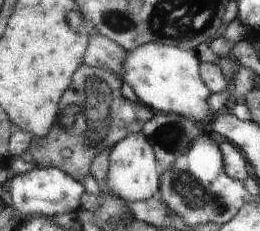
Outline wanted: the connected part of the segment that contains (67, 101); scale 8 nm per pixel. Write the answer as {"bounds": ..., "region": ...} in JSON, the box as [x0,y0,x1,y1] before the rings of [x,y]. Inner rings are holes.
{"bounds":[28,64,155,185],"region":[[[87,64],[80,65],[73,74],[57,109],[57,119],[51,131],[42,138],[33,135],[28,145],[29,153],[37,167],[62,169],[79,181],[79,185],[91,173],[93,160],[101,152],[111,151],[125,136],[142,131],[143,126],[155,115],[155,111],[141,101],[130,101],[129,97],[125,97],[125,81],[121,77],[109,70]],[[63,149],[71,151],[67,159],[63,157]]]}

